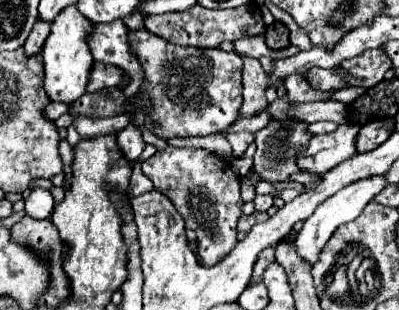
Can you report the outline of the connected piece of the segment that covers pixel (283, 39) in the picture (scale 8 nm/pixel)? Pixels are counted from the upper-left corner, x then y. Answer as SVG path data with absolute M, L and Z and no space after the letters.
M275 22L267 28L265 40L271 50L283 50L289 46L289 30L281 22Z

